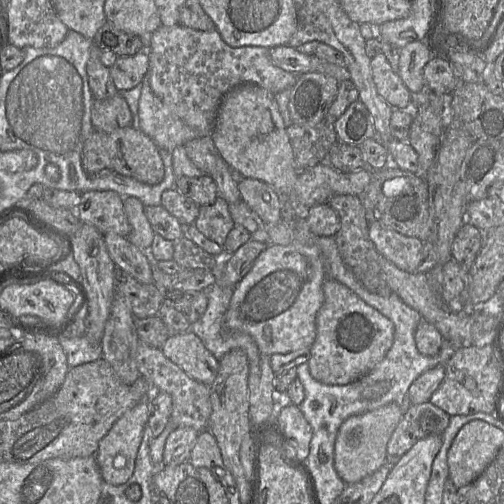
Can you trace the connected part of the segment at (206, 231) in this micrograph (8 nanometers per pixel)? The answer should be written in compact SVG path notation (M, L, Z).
M218 196L211 205L202 205L196 218L195 227L209 240L221 247L227 235L236 225L229 213L229 204L224 198Z

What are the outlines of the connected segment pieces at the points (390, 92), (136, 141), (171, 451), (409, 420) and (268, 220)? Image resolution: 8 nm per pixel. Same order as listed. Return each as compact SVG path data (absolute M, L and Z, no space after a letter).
M381 52L371 58L371 71L377 91L395 109L409 110L411 92L400 75L393 71L386 56Z
M136 126L117 129L111 133L93 130L83 145L82 166L88 174L110 169L148 185L159 184L165 173L157 145Z
M191 427L175 428L166 439L163 464L177 465L188 462L199 433Z
M430 402L411 405L388 441L386 464L392 469L419 440L430 435L442 436L450 417Z
M242 177L238 180L238 189L244 201L266 225L281 221L281 197L263 181Z

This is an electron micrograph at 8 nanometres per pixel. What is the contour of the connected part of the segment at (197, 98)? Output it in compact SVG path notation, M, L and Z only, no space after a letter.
M181 24L170 27L161 25L155 30L151 35L148 57L148 79L152 91L176 117L196 131L198 137L211 136L220 103L229 90L241 84L253 83L276 94L282 90L292 88L299 75L274 65L268 47L231 47L224 42L217 29L201 31Z

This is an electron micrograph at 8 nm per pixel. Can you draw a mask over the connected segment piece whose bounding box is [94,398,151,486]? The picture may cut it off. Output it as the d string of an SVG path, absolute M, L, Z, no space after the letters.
M143 398L137 405L126 411L99 441L94 457L104 482L117 486L124 484L132 476L143 430L150 414L150 405L150 398Z

